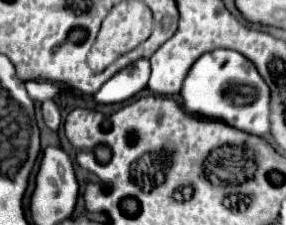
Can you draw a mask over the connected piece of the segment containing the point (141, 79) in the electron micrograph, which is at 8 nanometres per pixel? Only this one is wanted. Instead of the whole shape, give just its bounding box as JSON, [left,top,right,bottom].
[97,59,151,103]

